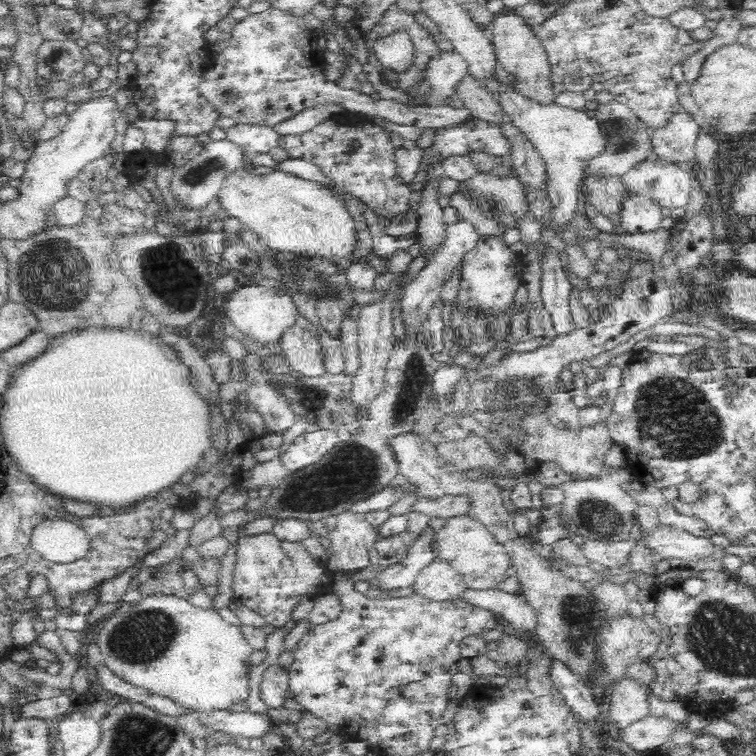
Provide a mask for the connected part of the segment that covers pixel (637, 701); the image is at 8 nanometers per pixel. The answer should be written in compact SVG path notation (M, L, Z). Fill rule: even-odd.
M628 678L622 679L612 690L609 695L611 703L606 716L606 725L616 735L624 732L628 727L631 727L635 722L642 720L645 716L650 715L648 710L648 688L644 685L639 685L635 681Z

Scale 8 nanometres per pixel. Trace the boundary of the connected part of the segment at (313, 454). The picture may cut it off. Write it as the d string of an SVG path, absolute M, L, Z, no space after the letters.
M318 430L296 438L292 446L279 457L289 474L304 470L318 463L336 444L339 444L334 430Z

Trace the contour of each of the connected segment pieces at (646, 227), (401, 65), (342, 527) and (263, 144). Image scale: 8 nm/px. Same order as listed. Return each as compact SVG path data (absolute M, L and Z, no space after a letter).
M629 196L621 210L623 228L628 233L654 232L661 227L662 218L662 207L642 196Z
M402 31L383 36L371 48L379 64L394 72L406 70L413 60L412 42Z
M335 515L337 522L329 532L326 565L330 572L356 570L370 565L368 548L378 539L377 531L362 515Z
M236 124L226 131L226 138L251 154L268 154L271 148L279 145L281 137L272 127Z

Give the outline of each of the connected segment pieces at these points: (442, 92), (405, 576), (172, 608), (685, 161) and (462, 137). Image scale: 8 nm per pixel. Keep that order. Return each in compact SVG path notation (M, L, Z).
M456 49L450 52L439 50L427 64L427 77L433 88L427 104L442 104L447 97L450 97L456 82L469 72L469 64Z
M428 527L425 533L408 547L408 554L400 562L381 568L374 584L380 590L412 587L420 571L435 559L432 553L433 539L434 531Z
M157 596L139 599L112 612L98 632L97 644L104 657L102 663L119 678L156 696L168 698L186 711L206 713L228 710L248 696L250 666L248 658L254 649L244 639L240 628L230 625L212 609L194 606L188 598Z
M682 111L664 126L653 130L648 142L651 154L682 168L696 165L694 147L697 145L698 132L698 123Z
M470 116L470 120L464 122L454 122L448 126L442 126L435 130L435 137L433 137L433 144L430 147L424 148L421 162L419 164L416 176L410 183L409 190L411 192L420 192L423 195L426 192L426 186L438 175L438 166L449 156L462 155L468 150L484 151L494 156L506 157L509 153L506 139L500 134L498 124L482 120L476 116Z

